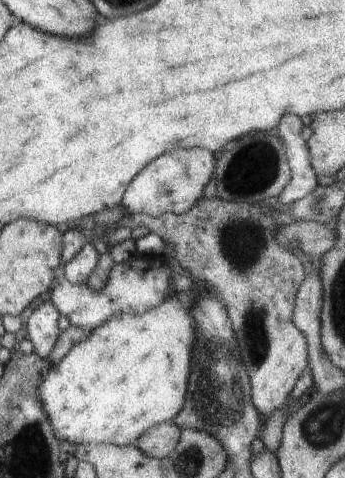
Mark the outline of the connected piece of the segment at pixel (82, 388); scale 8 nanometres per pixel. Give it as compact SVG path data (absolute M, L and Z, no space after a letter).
M176 295L165 299L159 307L153 307L145 313L115 313L105 325L91 330L91 335L87 339L77 343L61 361L45 373L41 385L37 389L37 399L43 405L43 411L47 413L49 423L57 435L57 439L74 445L84 443L85 445L113 444L126 446L136 444L139 437L161 423L171 423L179 415L185 401L187 381L190 373L191 343L195 339L195 319L188 309L183 309Z

